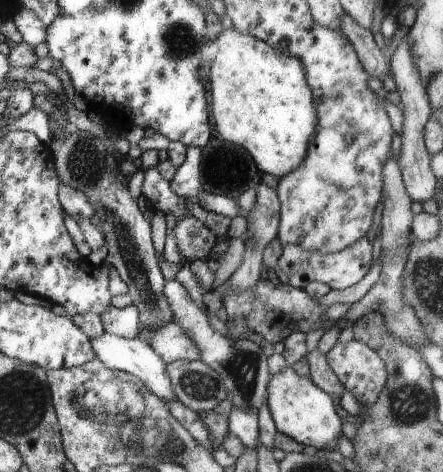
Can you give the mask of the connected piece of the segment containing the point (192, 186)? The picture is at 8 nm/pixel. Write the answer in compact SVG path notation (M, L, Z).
M188 147L186 161L176 168L170 180L172 189L180 194L195 200L204 190L200 178L200 164L203 152L197 147Z

